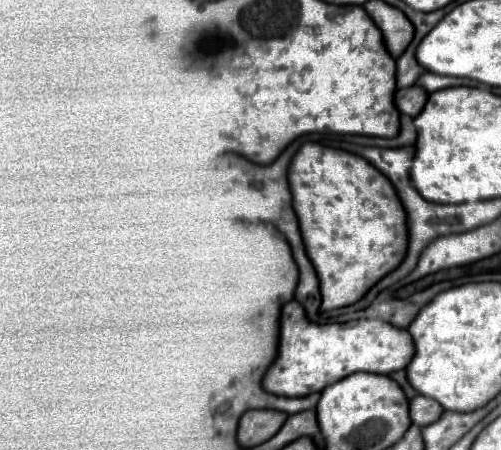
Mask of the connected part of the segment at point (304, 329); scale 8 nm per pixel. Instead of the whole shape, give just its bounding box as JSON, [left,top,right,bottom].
[263,300,415,396]

